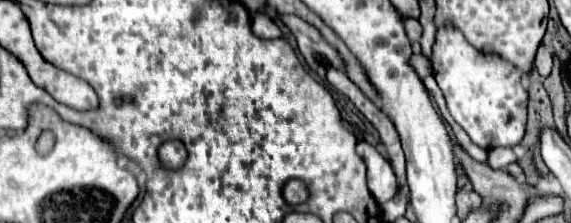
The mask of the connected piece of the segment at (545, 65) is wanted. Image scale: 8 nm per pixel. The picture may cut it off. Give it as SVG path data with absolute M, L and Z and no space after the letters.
M540 47L538 49L534 65L536 65L536 71L538 71L540 79L544 79L544 77L550 75L550 69L552 69L552 53L548 51L548 47Z

